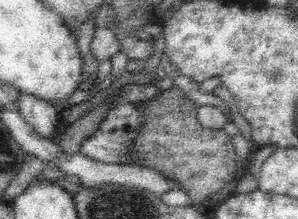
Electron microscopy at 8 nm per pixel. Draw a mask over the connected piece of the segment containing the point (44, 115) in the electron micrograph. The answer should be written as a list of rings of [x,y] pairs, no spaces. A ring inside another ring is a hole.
[[[21,92],[17,99],[17,111],[42,137],[49,139],[56,134],[60,112],[55,110],[50,103],[32,94]]]

